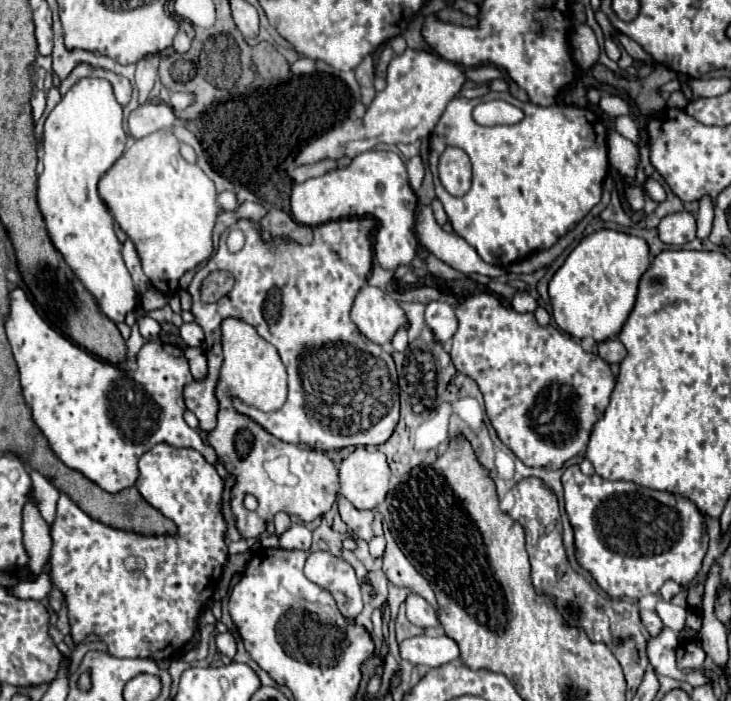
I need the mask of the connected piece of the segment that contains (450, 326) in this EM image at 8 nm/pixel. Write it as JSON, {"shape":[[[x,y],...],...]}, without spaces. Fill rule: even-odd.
{"shape":[[[430,301],[426,305],[426,325],[432,329],[434,337],[446,343],[456,331],[456,315],[452,305],[444,301]]]}

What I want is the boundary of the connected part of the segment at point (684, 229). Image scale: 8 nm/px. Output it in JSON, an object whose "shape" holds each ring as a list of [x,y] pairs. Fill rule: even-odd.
{"shape":[[[678,211],[666,215],[660,225],[660,239],[668,245],[684,245],[696,239],[696,217],[690,211]]]}

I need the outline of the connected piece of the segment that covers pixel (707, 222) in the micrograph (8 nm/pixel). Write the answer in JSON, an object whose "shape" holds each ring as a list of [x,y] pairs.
{"shape":[[[702,195],[700,197],[700,209],[698,209],[698,237],[700,239],[706,239],[710,235],[712,219],[714,219],[712,197],[710,195]]]}

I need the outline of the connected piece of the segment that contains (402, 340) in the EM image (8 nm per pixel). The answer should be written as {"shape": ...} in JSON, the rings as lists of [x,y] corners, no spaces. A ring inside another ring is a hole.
{"shape":[[[400,327],[398,331],[396,331],[396,335],[392,337],[392,349],[394,351],[404,351],[406,349],[406,345],[408,345],[408,335],[406,335],[406,329],[404,327]]]}

